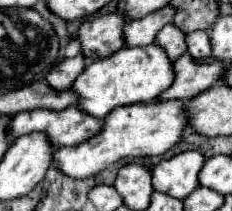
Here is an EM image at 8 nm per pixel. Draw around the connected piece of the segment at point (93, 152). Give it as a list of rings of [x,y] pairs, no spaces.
[[[152,101],[118,107],[114,109],[114,113],[110,113],[110,117],[104,117],[100,133],[86,139],[78,147],[62,147],[54,151],[52,167],[56,167],[66,177],[74,179],[94,177],[114,161],[126,157],[150,157],[166,153],[172,145],[180,141],[184,127],[186,127],[184,101]]]

